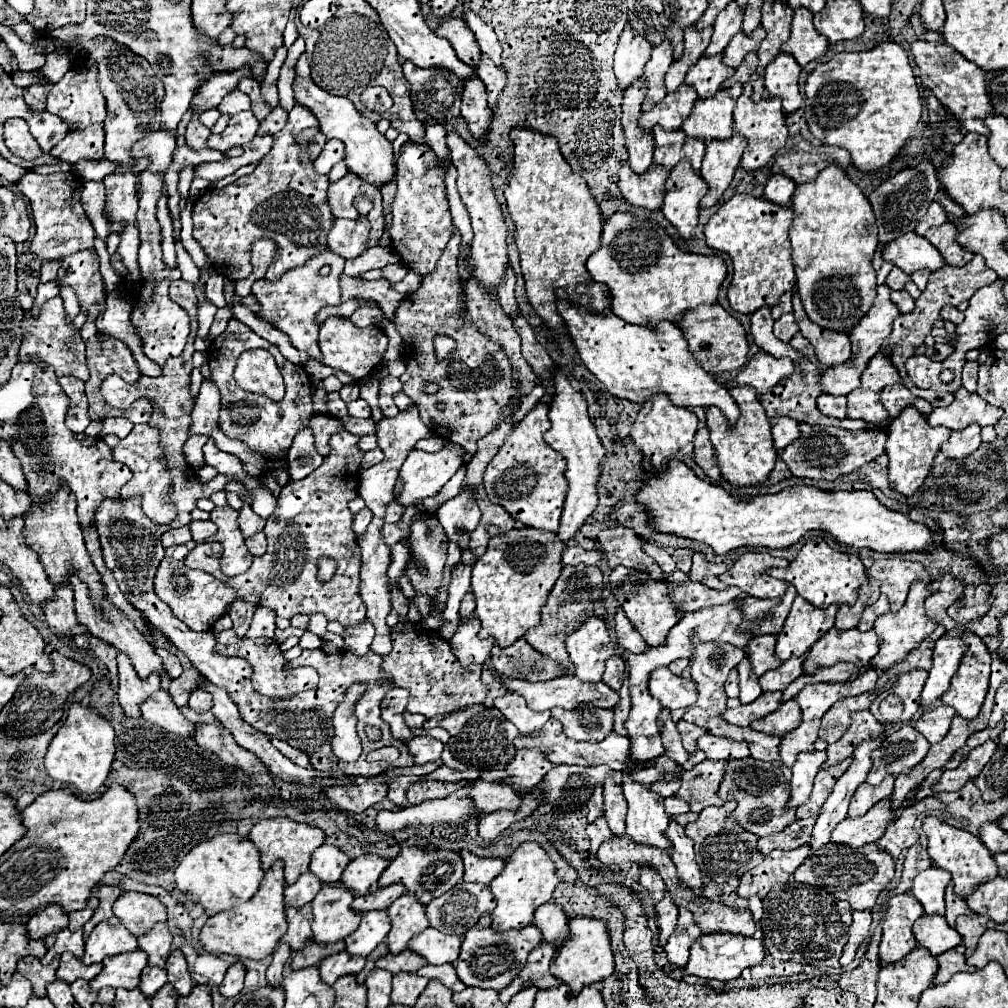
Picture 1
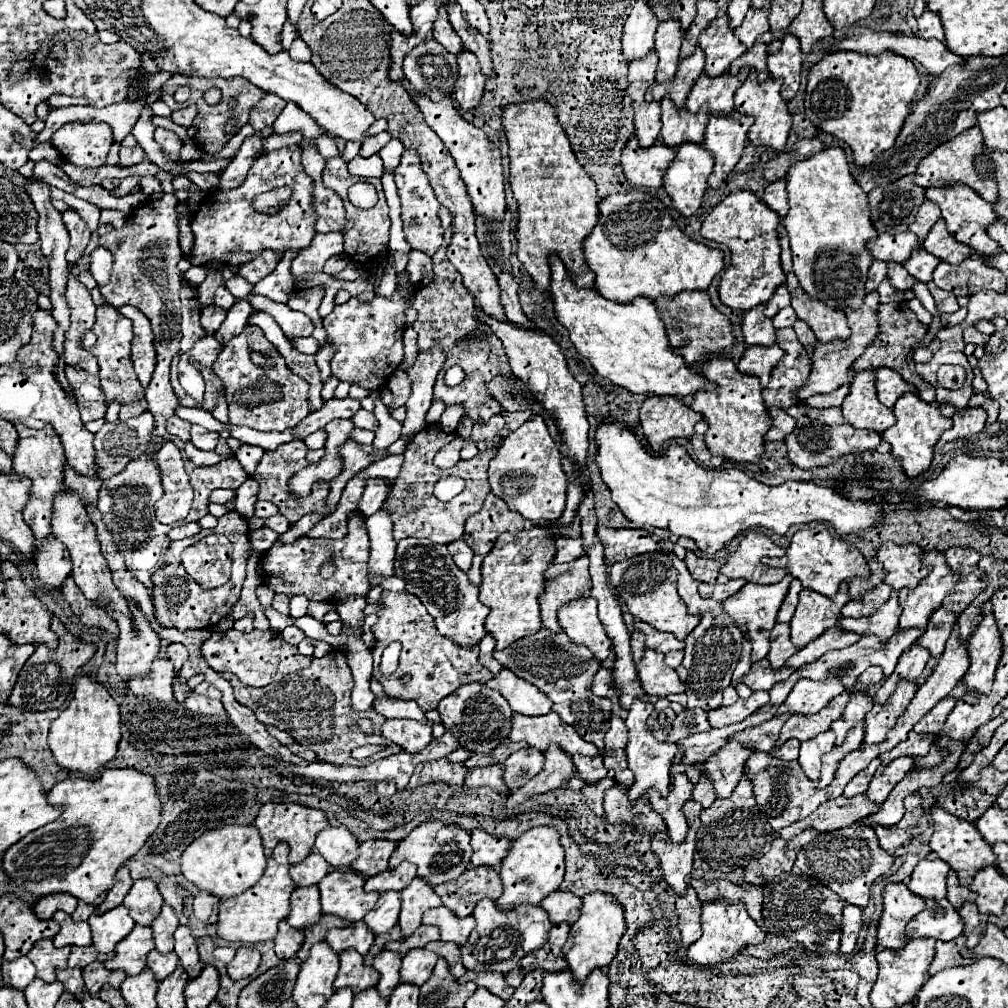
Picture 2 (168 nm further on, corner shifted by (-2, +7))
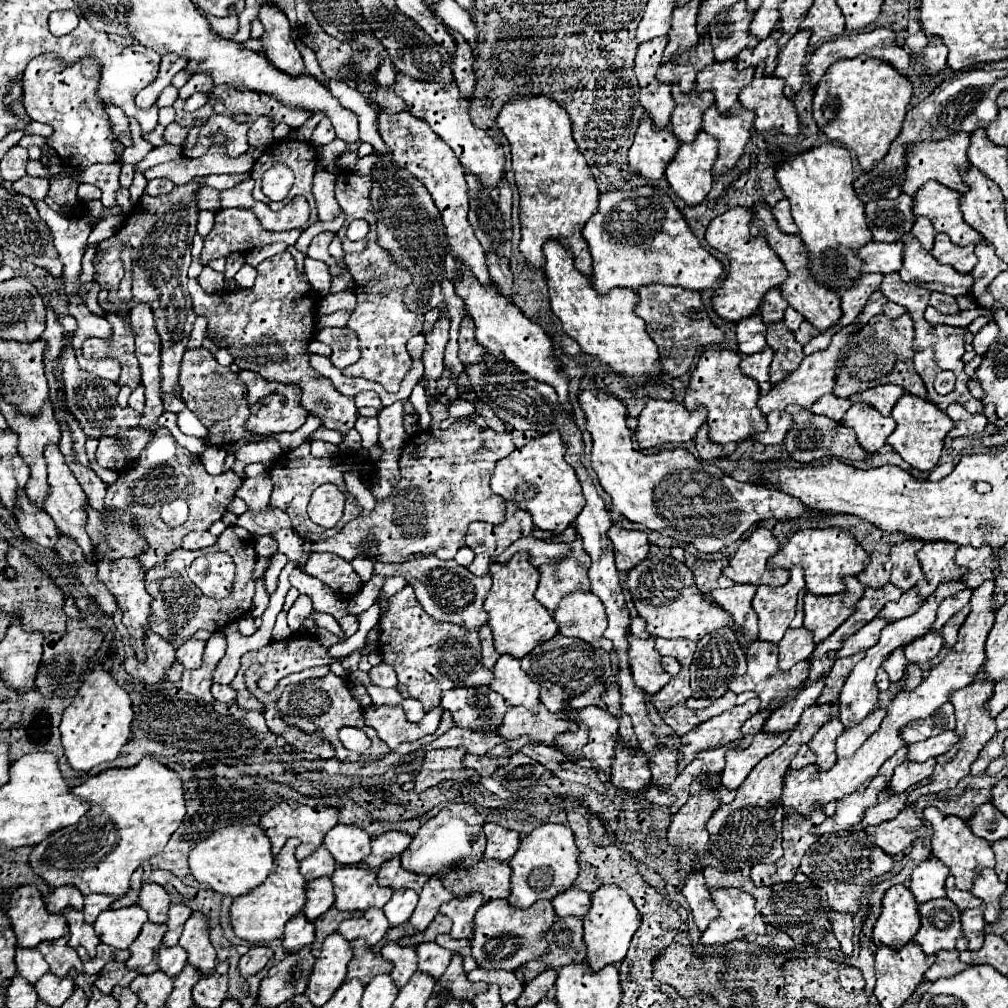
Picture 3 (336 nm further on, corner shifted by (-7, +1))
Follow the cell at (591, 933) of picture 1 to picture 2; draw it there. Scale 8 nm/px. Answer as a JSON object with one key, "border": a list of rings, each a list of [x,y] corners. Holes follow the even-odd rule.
{"border":[[[597,891],[597,893],[589,893],[587,897],[583,897],[581,917],[571,925],[569,939],[563,949],[563,957],[569,963],[573,977],[577,981],[585,981],[585,977],[593,969],[607,967],[617,955],[617,945],[619,945],[623,931],[625,931],[623,909],[615,903],[615,899],[611,899],[611,895]]]}

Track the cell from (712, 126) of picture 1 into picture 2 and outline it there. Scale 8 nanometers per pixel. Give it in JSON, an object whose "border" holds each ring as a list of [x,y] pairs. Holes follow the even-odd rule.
{"border":[[[729,73],[719,75],[719,79],[707,79],[707,75],[701,75],[699,81],[695,83],[695,87],[691,89],[685,107],[687,107],[687,111],[697,113],[703,105],[707,105],[709,113],[729,115],[735,109],[733,95],[739,85],[741,85],[739,79]]]}

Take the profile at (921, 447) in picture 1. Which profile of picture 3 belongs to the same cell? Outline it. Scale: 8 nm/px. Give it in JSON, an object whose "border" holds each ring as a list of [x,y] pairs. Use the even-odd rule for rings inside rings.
{"border":[[[904,393],[894,409],[892,409],[892,419],[896,421],[896,429],[894,433],[886,439],[888,445],[892,445],[900,457],[912,465],[918,471],[932,471],[938,461],[940,461],[940,453],[942,453],[942,445],[944,445],[944,437],[948,435],[948,431],[954,427],[954,421],[940,411],[936,405],[932,405],[926,399],[920,399],[916,395]]]}

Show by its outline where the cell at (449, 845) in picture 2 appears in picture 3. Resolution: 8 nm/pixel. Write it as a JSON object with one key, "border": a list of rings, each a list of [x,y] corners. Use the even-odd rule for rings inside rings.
{"border":[[[450,803],[440,809],[440,813],[432,819],[428,819],[418,833],[414,835],[408,849],[402,853],[402,867],[414,873],[422,873],[428,877],[434,877],[442,871],[454,869],[458,863],[474,865],[482,859],[486,837],[482,831],[484,817],[476,811],[472,803]]]}

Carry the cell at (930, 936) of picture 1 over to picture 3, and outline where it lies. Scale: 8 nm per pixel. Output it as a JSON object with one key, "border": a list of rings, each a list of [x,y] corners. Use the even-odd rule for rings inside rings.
{"border":[[[930,899],[918,905],[920,929],[914,935],[914,941],[922,947],[926,955],[932,955],[940,949],[952,951],[956,941],[964,935],[960,927],[960,911],[948,899]]]}

